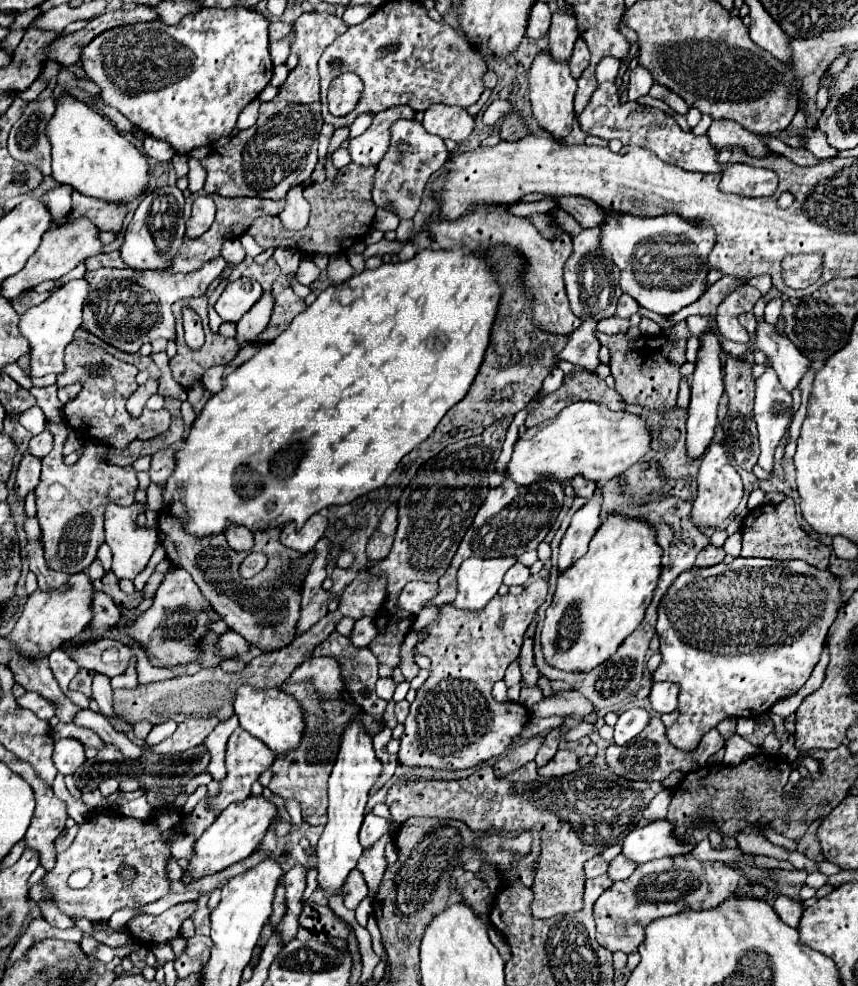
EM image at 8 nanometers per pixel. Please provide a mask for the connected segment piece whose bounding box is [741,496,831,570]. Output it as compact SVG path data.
M787 496L781 504L763 504L755 510L751 510L741 526L741 534L743 534L743 548L741 548L741 556L757 556L757 558L775 558L775 560L793 560L793 558L801 558L809 564L813 564L819 570L825 570L829 564L829 556L831 550L815 540L813 536L809 536L797 522L797 514L795 514L795 500L791 496Z

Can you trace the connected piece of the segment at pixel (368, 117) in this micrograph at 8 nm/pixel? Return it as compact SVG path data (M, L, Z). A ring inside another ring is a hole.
M371 113L361 114L351 125L349 137L342 143L341 147L347 148L347 146L349 145L349 140L351 140L351 138L359 136L363 132L365 132L365 130L367 130L367 128L372 123L374 116L375 115Z

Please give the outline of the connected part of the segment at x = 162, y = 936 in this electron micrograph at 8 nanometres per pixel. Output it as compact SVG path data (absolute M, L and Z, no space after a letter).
M183 902L177 906L171 906L167 912L159 916L151 914L135 914L127 924L125 930L133 940L139 944L159 944L159 942L169 942L175 936L179 936L181 922L189 918L195 910L193 902Z

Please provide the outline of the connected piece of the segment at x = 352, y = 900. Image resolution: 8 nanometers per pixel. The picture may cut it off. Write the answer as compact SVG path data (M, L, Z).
M357 868L347 876L343 884L343 896L345 896L345 906L349 910L355 910L357 904L367 896L367 884L363 880L363 874Z

